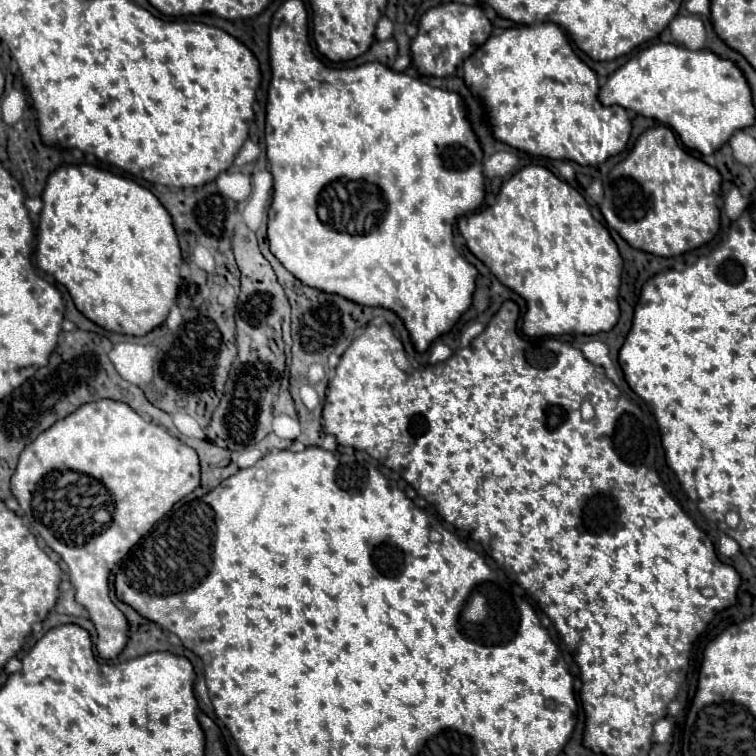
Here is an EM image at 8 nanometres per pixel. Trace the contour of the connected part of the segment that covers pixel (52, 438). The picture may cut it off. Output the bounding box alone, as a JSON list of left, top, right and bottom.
[11,400,199,660]

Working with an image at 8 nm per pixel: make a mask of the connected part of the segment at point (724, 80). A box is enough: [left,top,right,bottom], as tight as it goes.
[599,44,755,154]

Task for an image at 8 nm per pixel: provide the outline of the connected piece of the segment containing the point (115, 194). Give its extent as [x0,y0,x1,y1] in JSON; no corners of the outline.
[37,164,183,336]

